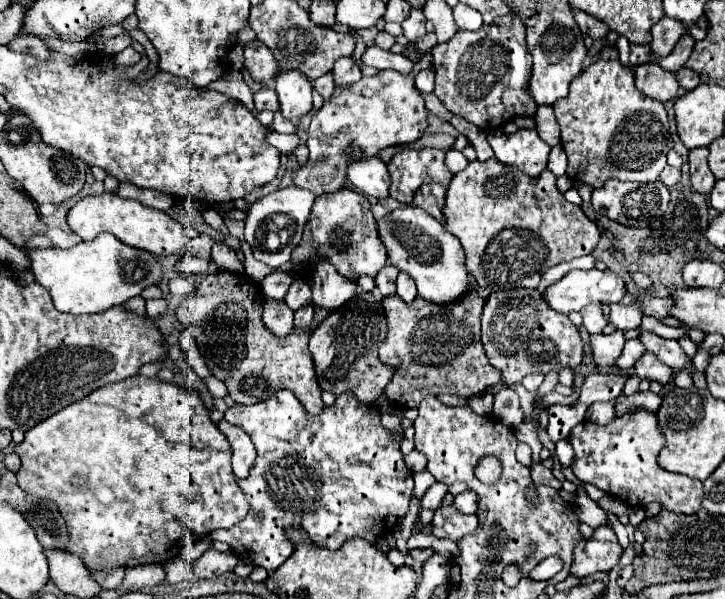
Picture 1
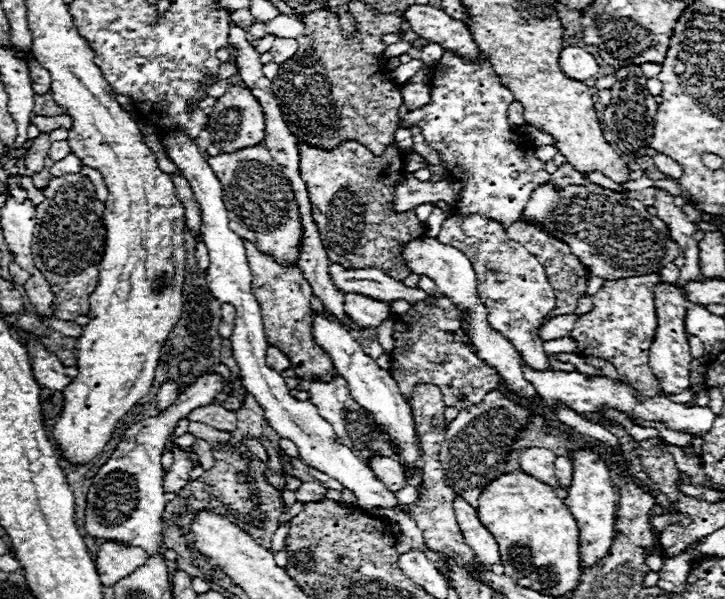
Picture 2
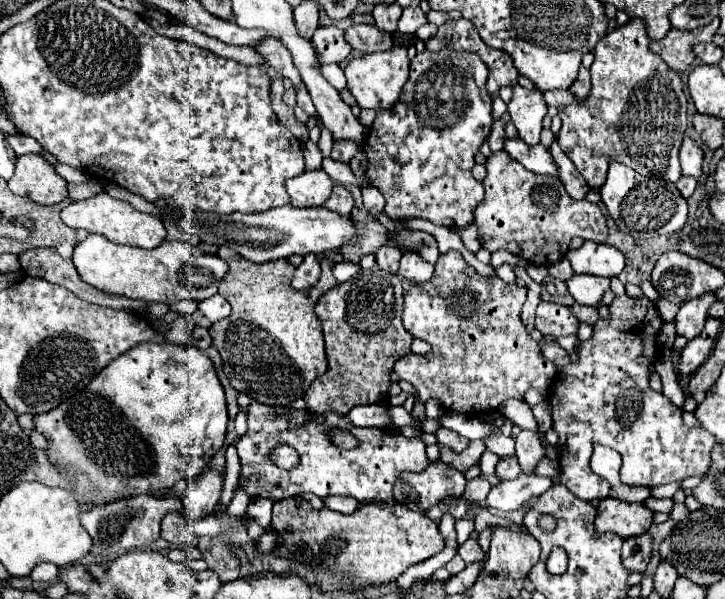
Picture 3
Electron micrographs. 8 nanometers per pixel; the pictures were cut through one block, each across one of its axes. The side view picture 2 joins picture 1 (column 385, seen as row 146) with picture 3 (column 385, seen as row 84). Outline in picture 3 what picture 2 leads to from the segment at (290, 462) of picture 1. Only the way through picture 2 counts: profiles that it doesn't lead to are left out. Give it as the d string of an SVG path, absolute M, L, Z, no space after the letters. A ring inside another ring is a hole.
M252 400L248 406L248 430L240 436L236 448L242 466L238 488L250 498L268 498L272 502L310 492L318 498L344 494L354 496L360 502L394 504L392 486L396 478L404 472L424 472L430 466L426 444L420 438L406 438L382 428L356 428L348 416L340 416L336 412L326 412L322 414L322 420L318 420L318 416L308 414L308 410L292 416L292 408L286 406L280 414L276 414L272 406L258 400ZM330 426L348 428L360 440L360 446L354 450L340 450L326 436ZM278 442L292 446L300 454L300 464L296 468L280 470L270 460L268 454L278 446Z

